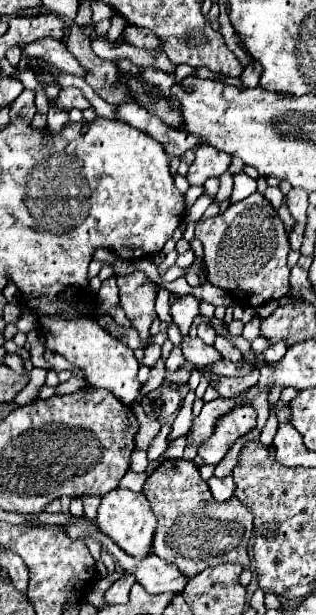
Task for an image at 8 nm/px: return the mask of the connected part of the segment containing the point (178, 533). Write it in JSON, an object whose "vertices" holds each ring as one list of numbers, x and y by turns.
{"vertices":[[164,460,148,476,142,492,148,498,154,516,158,518,158,526,156,526,156,534,154,534,154,542,152,542,152,552,156,552,156,556,164,558,166,562,176,564,184,576,194,578,204,568,226,564,226,562,242,564,244,568,250,566,250,558,248,558,246,546,248,546,248,540,250,540,252,528,254,528,252,512,248,512,248,508,244,504,240,504,240,500,236,500,236,496,226,500,226,502,222,502,222,504,212,500,208,484,200,478,200,472,198,472,194,462,188,462,188,460]]}

